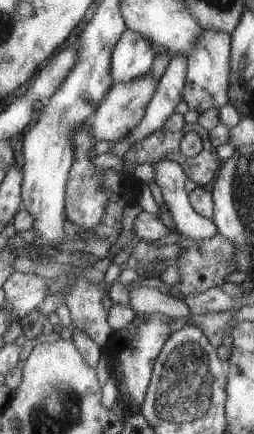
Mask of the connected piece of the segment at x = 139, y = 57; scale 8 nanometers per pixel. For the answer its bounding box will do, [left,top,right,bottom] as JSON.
[112,32,157,84]

